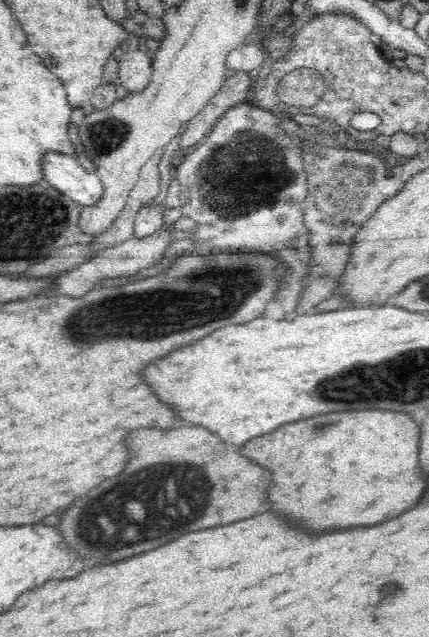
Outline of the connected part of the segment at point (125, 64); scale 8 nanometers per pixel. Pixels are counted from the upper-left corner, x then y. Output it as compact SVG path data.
M144 48L123 53L119 58L119 88L122 93L142 92L150 84L152 54Z

